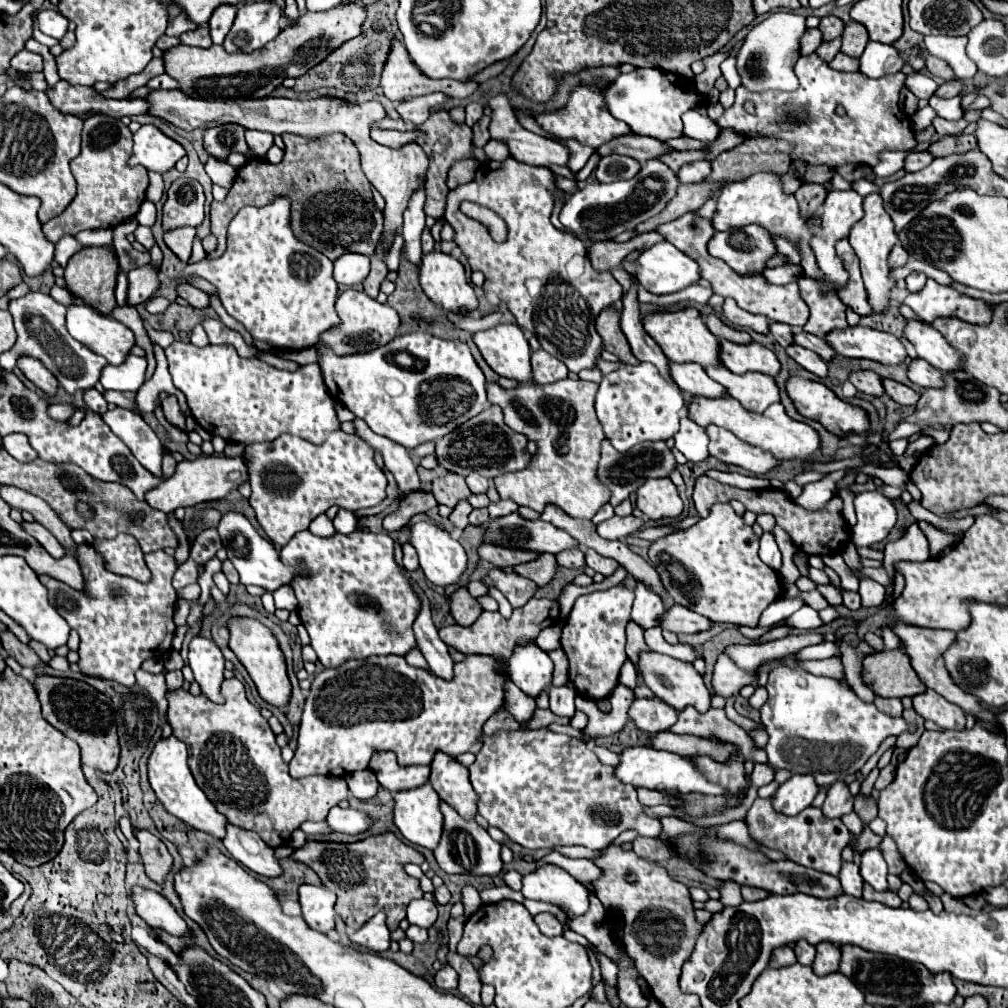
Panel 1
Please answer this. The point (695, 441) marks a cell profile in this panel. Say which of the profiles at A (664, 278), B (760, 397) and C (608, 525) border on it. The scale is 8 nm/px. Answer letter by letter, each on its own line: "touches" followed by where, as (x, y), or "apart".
A: apart
B: apart
C: apart

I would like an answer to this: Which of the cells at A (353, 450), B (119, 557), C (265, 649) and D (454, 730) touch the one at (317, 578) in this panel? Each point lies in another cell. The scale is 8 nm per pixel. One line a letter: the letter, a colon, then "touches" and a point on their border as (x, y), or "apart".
A: touches (292, 537)
B: apart
C: apart
D: touches (365, 657)

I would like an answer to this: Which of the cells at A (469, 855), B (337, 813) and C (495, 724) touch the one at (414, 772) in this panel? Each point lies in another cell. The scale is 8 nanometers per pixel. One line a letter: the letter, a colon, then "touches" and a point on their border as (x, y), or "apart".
A: apart
B: apart
C: apart

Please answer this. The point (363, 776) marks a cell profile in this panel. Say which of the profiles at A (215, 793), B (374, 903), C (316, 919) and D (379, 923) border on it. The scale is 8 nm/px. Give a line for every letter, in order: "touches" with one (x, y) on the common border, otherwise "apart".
A: touches (347, 785)
B: apart
C: apart
D: apart

